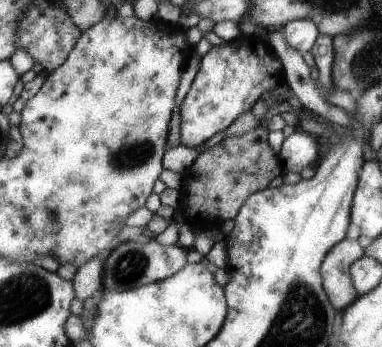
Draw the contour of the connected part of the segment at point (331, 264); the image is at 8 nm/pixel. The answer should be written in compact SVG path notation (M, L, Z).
M345 238L323 260L323 285L337 311L346 310L359 296L352 284L350 267L364 254L358 239Z

